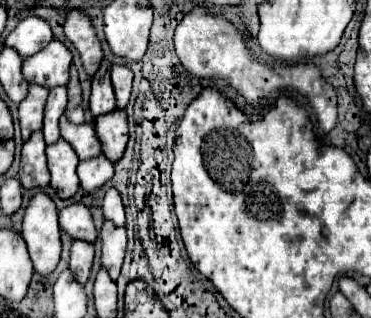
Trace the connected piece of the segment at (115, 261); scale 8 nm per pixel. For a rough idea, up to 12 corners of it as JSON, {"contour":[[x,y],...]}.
{"contour":[[105,221],[103,267],[117,281],[127,249],[125,227]]}

